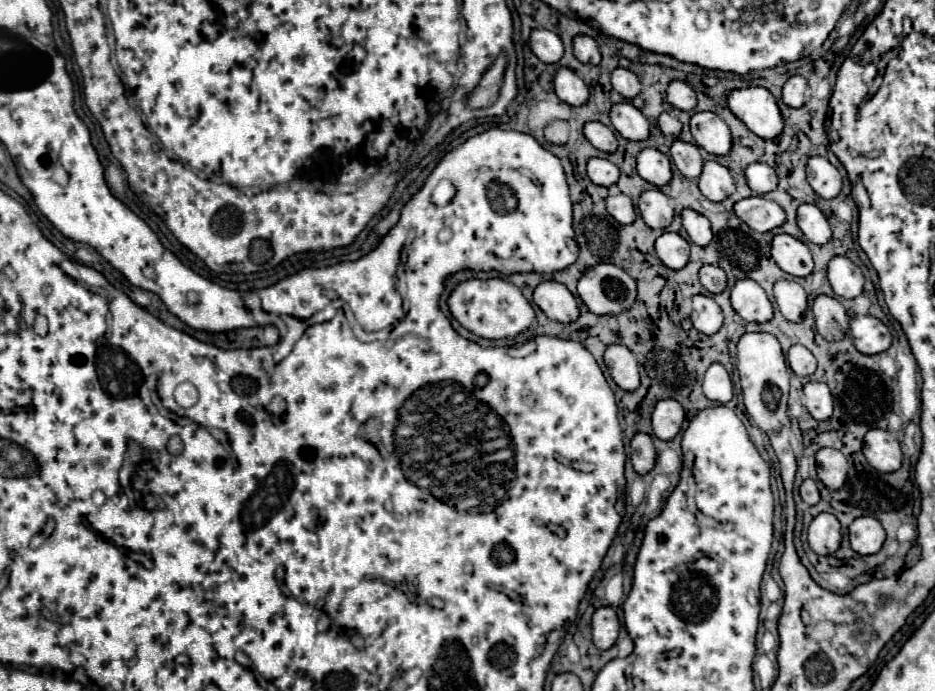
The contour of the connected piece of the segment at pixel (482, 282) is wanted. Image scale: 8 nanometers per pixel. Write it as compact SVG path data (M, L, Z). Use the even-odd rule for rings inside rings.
M501 277L491 279L467 279L461 281L447 299L451 315L471 333L485 339L505 339L515 337L525 331L535 321L535 311L523 293L509 281Z

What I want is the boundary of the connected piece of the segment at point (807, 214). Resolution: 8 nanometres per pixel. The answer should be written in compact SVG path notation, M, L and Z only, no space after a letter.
M805 203L799 205L797 209L797 225L803 231L805 239L817 245L823 245L831 239L831 227L825 219L825 215L819 211L817 205L813 203Z

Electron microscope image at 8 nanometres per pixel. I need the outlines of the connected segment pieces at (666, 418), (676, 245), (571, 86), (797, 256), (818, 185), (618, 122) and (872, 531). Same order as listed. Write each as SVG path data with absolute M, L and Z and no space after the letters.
M663 399L655 405L653 415L651 415L653 433L659 439L669 441L679 433L681 425L683 425L683 419L685 419L683 407L675 399Z
M665 231L655 241L657 257L671 269L681 269L689 261L689 243L679 233Z
M559 67L555 77L553 77L553 87L555 87L555 95L569 103L569 105L583 105L589 97L589 89L583 83L583 79L569 67Z
M785 233L773 237L771 257L785 273L793 277L805 277L813 271L813 259L807 245Z
M819 155L809 157L805 173L807 173L809 185L815 189L817 195L821 195L825 199L839 195L841 183L843 183L841 173L825 157L819 157Z
M629 101L615 103L609 111L609 119L621 137L629 141L641 141L649 135L649 123L643 113Z
M857 517L857 521L849 525L849 541L851 549L859 555L873 555L885 541L885 529L875 517Z

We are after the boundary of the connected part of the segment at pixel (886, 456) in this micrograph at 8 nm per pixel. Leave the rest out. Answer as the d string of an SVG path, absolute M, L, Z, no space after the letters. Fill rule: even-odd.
M869 429L863 439L863 453L869 465L879 473L893 473L901 467L901 447L893 433L883 429Z

